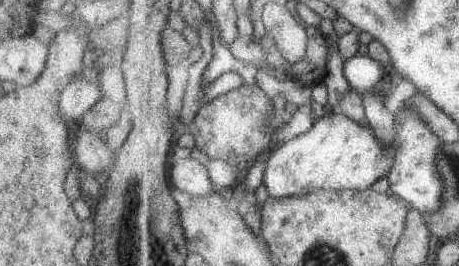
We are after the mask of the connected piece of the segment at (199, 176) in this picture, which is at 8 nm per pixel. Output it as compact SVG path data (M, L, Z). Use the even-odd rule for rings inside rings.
M177 152L174 155L170 178L174 188L179 188L190 196L205 198L217 191L207 165L186 153Z

